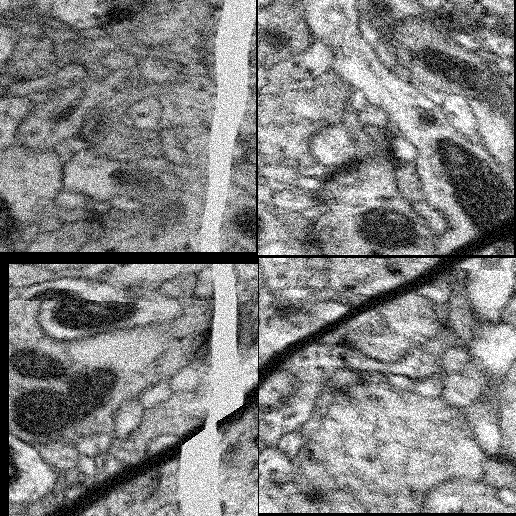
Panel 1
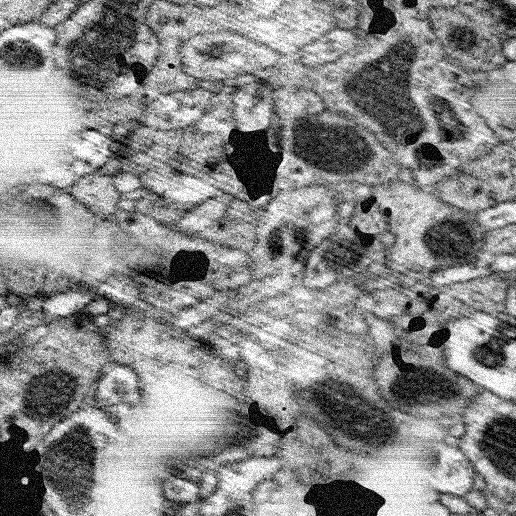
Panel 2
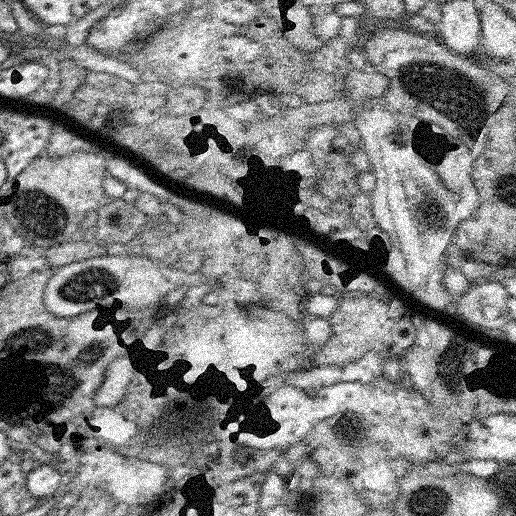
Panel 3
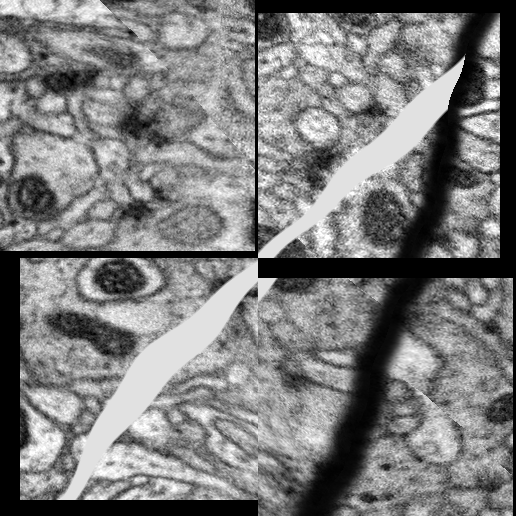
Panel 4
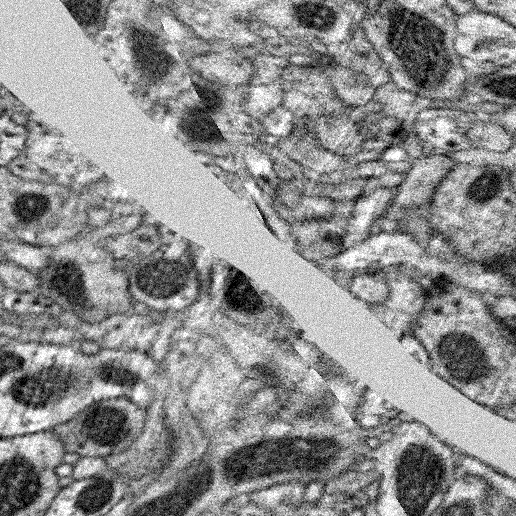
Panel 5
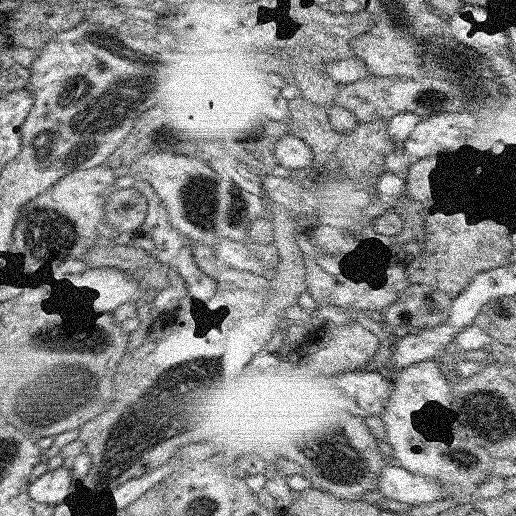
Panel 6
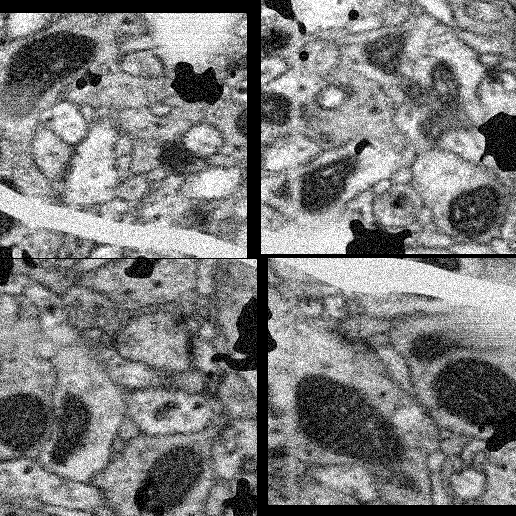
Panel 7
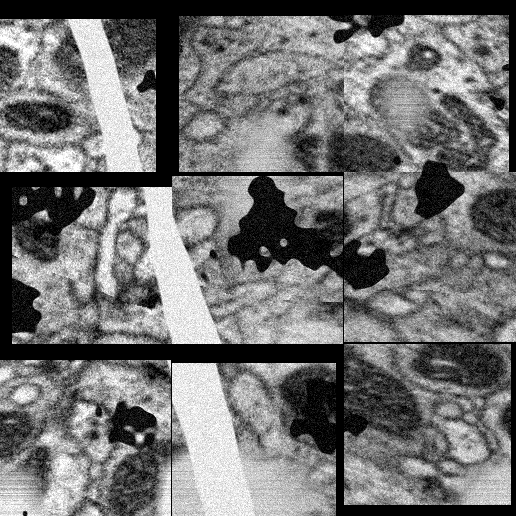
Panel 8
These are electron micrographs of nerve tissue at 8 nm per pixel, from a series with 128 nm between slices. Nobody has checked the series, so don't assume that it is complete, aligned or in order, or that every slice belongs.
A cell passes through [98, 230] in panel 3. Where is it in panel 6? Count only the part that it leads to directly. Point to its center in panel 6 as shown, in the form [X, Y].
[125, 208]

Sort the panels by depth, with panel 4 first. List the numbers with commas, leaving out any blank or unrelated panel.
4, 1, 3, 7, 6, 8, 2, 5

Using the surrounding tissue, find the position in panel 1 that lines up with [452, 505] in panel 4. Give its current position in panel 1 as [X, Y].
[489, 479]

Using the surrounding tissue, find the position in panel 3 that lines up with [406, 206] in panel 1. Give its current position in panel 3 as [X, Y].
[365, 228]

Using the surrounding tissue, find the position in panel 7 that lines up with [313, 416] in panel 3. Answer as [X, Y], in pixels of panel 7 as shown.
[196, 435]

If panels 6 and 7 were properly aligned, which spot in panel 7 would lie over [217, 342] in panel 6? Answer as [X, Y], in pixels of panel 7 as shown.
[300, 356]

